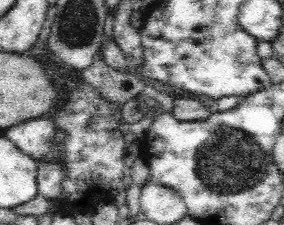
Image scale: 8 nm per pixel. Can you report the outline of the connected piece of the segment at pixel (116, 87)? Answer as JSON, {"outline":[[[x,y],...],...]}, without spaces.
{"outline":[[[102,41],[99,51],[92,58],[92,63],[85,69],[79,70],[79,75],[90,85],[95,87],[95,92],[99,93],[106,101],[115,101],[123,105],[128,99],[148,93],[146,84],[140,81],[138,75],[122,73],[113,70],[102,56]]]}

